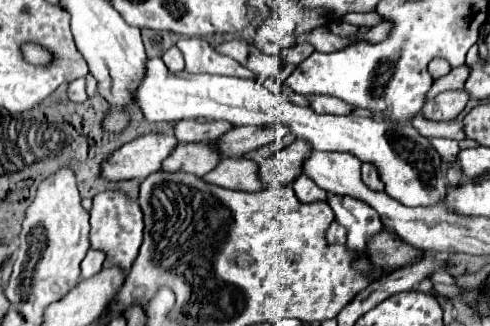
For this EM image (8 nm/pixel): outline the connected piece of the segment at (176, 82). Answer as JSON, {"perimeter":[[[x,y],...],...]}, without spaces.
{"perimeter":[[[161,57],[147,61],[147,75],[137,89],[135,103],[143,109],[149,121],[179,121],[179,119],[209,119],[241,125],[275,125],[283,123],[295,137],[309,141],[317,151],[351,153],[361,163],[371,163],[385,183],[385,193],[407,207],[433,207],[447,191],[447,179],[441,169],[441,157],[427,137],[419,135],[413,125],[385,123],[359,115],[319,115],[311,107],[291,103],[283,93],[273,95],[263,85],[237,77],[221,75],[191,75],[167,71]]]}

